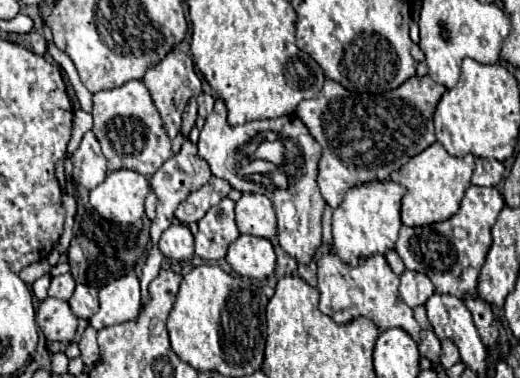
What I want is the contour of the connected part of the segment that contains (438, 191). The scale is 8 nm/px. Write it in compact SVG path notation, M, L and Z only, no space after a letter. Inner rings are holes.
M434 142L424 152L410 158L410 162L406 162L400 170L390 174L394 182L406 186L406 194L402 198L402 222L406 226L426 226L450 218L458 210L458 204L466 188L470 186L472 170L474 170L472 154L464 158L450 156L440 142Z

